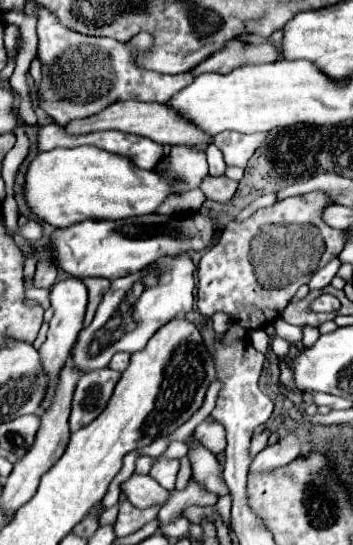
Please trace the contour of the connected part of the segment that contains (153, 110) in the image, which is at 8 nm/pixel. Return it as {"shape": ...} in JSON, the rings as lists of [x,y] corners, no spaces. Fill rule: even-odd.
{"shape":[[[118,101],[110,107],[106,107],[104,111],[86,117],[86,119],[76,119],[70,121],[68,125],[62,125],[64,131],[68,135],[84,135],[84,133],[94,133],[94,131],[106,131],[106,129],[116,129],[116,131],[124,131],[124,133],[132,133],[132,135],[140,135],[140,137],[148,137],[160,145],[190,145],[196,141],[210,141],[208,135],[200,133],[194,125],[188,125],[188,121],[184,121],[182,117],[178,117],[176,113],[172,113],[172,109],[168,109],[162,103],[140,103],[140,101]]]}

